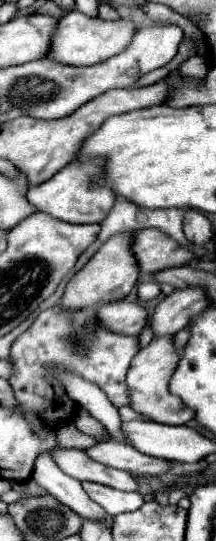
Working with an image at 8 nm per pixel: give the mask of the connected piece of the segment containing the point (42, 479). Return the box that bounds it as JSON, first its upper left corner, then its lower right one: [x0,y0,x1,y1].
[31,450,113,522]

